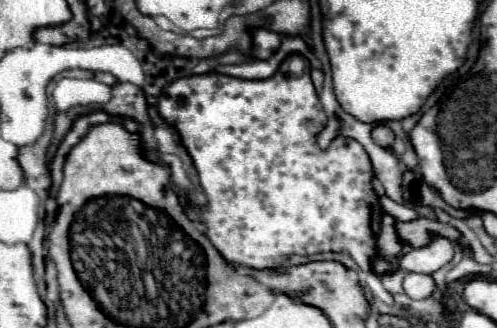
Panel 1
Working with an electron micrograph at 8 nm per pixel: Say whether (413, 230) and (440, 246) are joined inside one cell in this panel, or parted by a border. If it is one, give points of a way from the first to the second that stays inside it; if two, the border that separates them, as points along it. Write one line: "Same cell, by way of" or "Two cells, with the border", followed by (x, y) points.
Two cells, with the border (413, 248), (420, 248), (421, 246), (427, 245), (431, 237)

